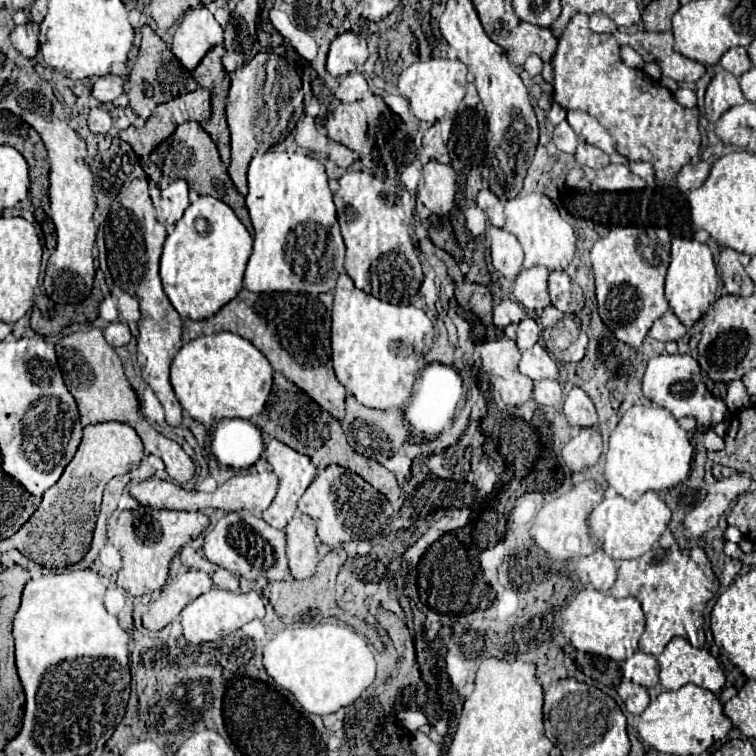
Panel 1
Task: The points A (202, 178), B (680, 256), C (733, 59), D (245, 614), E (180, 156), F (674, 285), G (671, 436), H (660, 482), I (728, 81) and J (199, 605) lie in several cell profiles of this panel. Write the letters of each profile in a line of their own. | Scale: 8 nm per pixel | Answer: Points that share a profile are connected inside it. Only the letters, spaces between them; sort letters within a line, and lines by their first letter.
A E
B F
C
D J
G H
I

